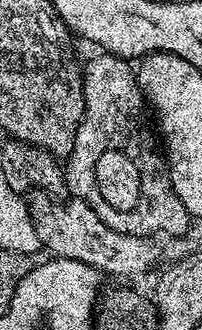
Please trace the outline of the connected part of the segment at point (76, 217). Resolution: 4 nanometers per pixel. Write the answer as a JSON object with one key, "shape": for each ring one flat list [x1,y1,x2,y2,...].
{"shape":[[35,192,29,198,30,220,35,225,36,235,43,250,51,249,54,257,76,259,88,263,88,267,110,277,138,277,146,273,158,261,162,249,148,237,132,237,105,225,92,211,87,201,70,199,67,205,49,194]]}

